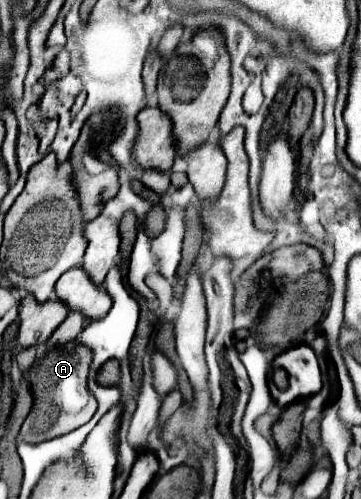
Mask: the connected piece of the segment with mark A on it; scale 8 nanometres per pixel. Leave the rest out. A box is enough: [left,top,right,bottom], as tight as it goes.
[21,343,97,443]

